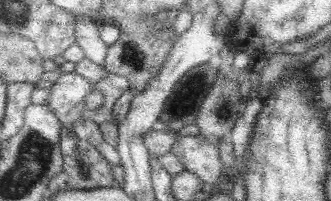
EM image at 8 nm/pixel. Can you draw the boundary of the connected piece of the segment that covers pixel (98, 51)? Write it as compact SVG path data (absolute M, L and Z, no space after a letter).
M76 17L76 37L78 45L86 51L86 59L92 59L98 65L106 65L106 55L110 45L102 39L102 25L98 25L92 17Z

